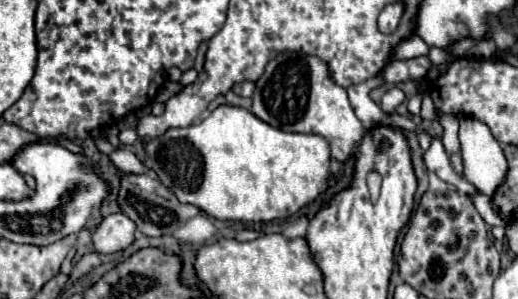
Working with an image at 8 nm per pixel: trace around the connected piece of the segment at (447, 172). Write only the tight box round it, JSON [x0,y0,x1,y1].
[423,139,475,195]

